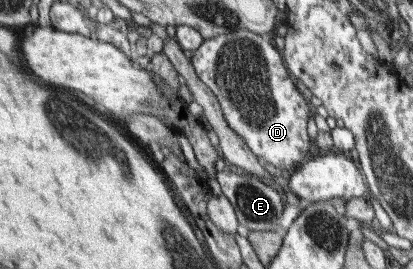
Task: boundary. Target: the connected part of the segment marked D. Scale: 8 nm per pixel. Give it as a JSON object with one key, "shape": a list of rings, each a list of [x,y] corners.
{"shape":[[[237,30],[208,39],[191,58],[198,78],[211,89],[219,101],[221,111],[229,128],[247,145],[247,148],[262,162],[280,170],[292,170],[295,163],[303,163],[309,151],[307,119],[311,117],[307,101],[293,85],[279,51],[265,41],[263,36],[247,30]]]}

